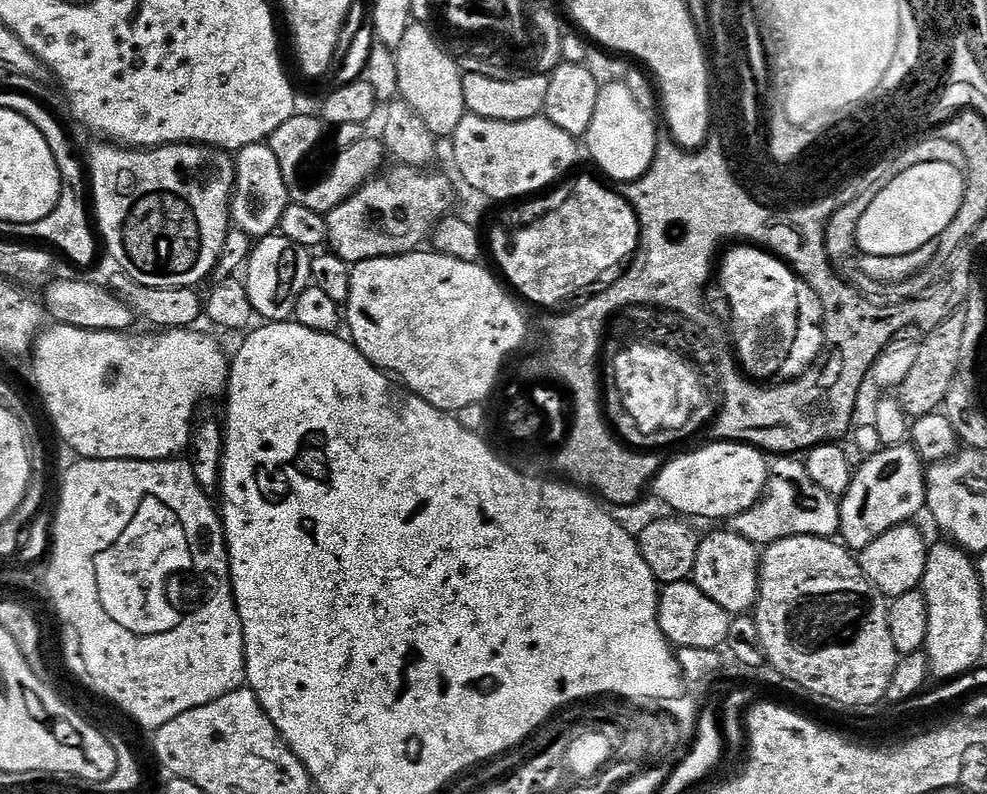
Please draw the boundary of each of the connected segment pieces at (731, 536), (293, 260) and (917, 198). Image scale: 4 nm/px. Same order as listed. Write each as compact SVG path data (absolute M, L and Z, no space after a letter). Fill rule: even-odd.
M731 530L712 532L708 537L705 535L698 546L698 558L694 562L692 580L698 586L698 590L702 590L702 594L706 594L706 598L718 602L718 606L722 606L722 610L726 610L729 614L751 613L756 607L756 597L760 594L761 555L761 549L757 545L750 543L736 532Z
M279 232L261 237L254 245L244 270L244 281L253 311L269 323L283 323L294 315L298 295L311 285L309 249L300 247Z
M919 162L911 165L904 173L896 175L881 192L877 192L874 202L866 206L866 214L862 214L862 222L858 222L856 231L857 249L865 256L897 256L910 254L927 244L936 244L947 233L944 231L955 222L963 204L965 207L966 176L960 168L950 166L950 162Z

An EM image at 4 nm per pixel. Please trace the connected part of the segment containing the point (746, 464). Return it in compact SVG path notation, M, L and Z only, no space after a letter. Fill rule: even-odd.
M708 442L705 448L696 448L685 456L676 456L667 461L660 469L656 479L652 481L651 491L656 491L656 496L668 508L673 508L673 513L684 518L697 516L700 520L731 521L732 517L742 514L753 508L768 485L768 466L770 460L760 449L751 444L738 444L735 442Z

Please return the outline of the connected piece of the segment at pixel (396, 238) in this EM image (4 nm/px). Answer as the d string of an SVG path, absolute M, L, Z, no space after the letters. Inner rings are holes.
M397 163L394 168L381 171L371 180L363 181L355 189L356 193L349 195L328 217L327 247L338 258L342 258L349 266L373 260L383 256L401 256L407 252L415 252L421 246L429 243L435 233L436 225L453 211L452 184L444 176L432 172L436 170L421 170L412 168L409 164Z

